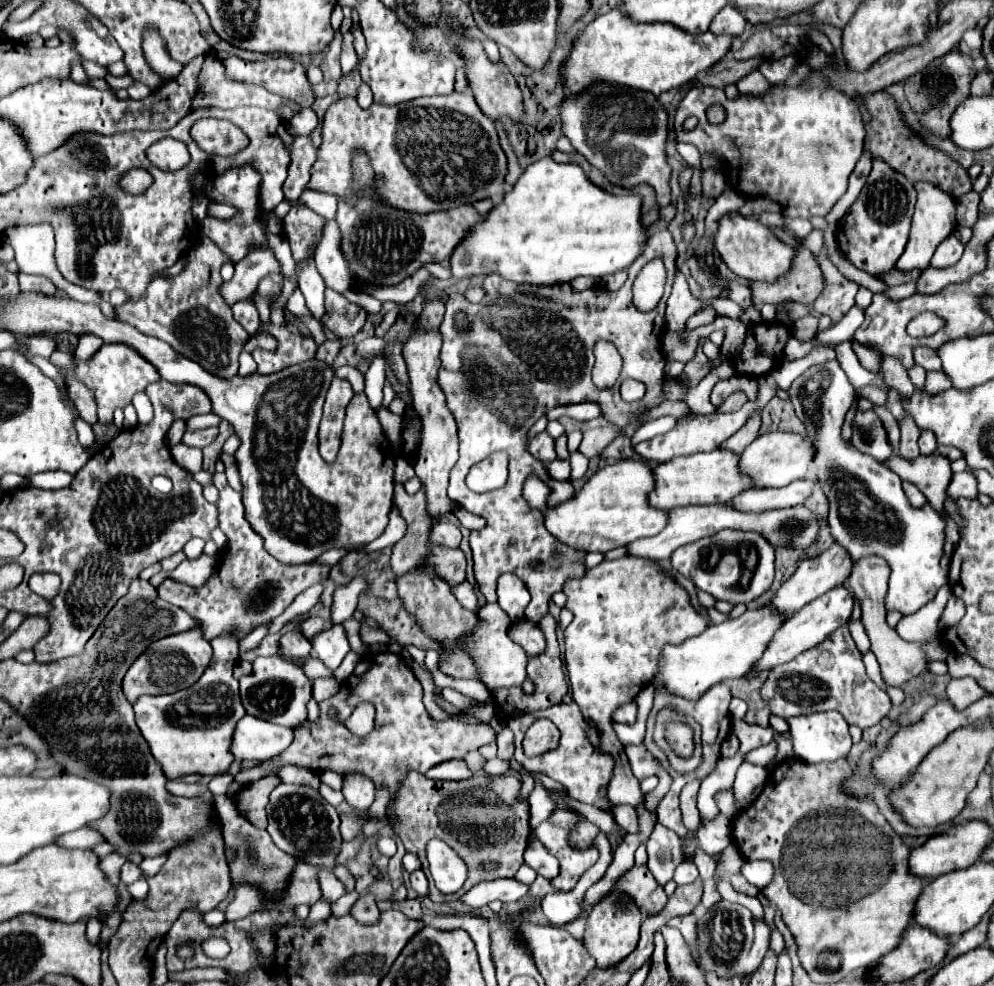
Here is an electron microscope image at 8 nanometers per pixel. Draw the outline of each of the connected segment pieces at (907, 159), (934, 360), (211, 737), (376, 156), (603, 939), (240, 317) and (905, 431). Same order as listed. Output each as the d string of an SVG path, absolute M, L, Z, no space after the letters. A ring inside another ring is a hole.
M876 92L876 94L868 94L864 98L870 114L872 114L872 122L866 126L866 140L864 146L878 158L882 158L886 164L890 164L896 172L904 174L910 182L932 182L938 188L942 188L946 194L958 198L964 196L972 190L972 180L968 178L968 170L964 170L960 164L956 164L952 158L948 158L944 152L930 148L924 144L922 138L914 136L912 132L908 132L902 126L900 114L894 106L894 100L888 98L884 92Z
M919 346L913 350L914 361L926 371L942 371L942 364L936 351Z
M222 634L222 636L214 638L210 644L214 648L212 662L194 686L174 692L174 694L168 694L168 696L140 696L134 704L136 724L142 732L142 736L146 738L152 756L156 758L156 762L160 762L168 780L176 780L186 774L200 774L200 776L224 774L228 770L230 762L234 760L232 754L228 752L232 732L234 732L236 722L246 714L244 706L240 702L240 696L238 696L238 680L232 676L234 662L238 660L238 642L234 636Z
M452 92L450 96L432 96L432 98L416 98L406 104L384 106L372 104L370 108L360 108L354 96L346 96L328 106L322 121L322 144L317 151L316 162L312 166L312 178L308 182L310 190L330 192L334 196L352 194L352 204L356 202L360 192L350 190L350 156L354 148L368 150L374 172L376 172L376 188L378 196L382 196L388 204L410 210L410 212L434 212L448 210L466 202L476 202L482 198L502 198L502 182L506 176L506 156L498 144L498 134L494 130L494 122L482 114L472 94Z
M610 894L608 898L600 900L586 916L586 934L584 934L584 946L596 960L596 966L604 970L608 966L616 966L628 954L632 954L634 948L638 946L640 924L642 924L642 914L628 896ZM612 898L624 898L624 900L612 900Z
M240 300L232 306L232 312L234 312L234 318L250 332L250 336L260 328L260 316L258 316L258 310L252 302Z
M904 412L904 418L900 420L900 448L896 450L896 456L908 460L908 458L916 458L918 452L918 436L920 436L920 428L912 422L912 416L908 412Z

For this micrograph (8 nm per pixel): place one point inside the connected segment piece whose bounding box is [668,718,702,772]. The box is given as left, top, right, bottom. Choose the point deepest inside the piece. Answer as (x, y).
(681, 764)

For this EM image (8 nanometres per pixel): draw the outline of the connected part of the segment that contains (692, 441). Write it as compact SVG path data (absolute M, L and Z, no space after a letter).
M767 377L764 383L760 384L757 398L754 401L748 401L738 412L730 412L730 414L720 414L720 412L714 412L714 414L708 414L708 416L698 416L698 414L688 414L684 418L678 420L676 428L670 430L668 434L662 434L662 436L656 436L652 440L646 440L646 442L640 442L634 450L640 458L648 460L648 462L654 462L654 464L662 464L662 462L668 462L670 458L676 458L676 456L690 456L690 454L696 454L696 452L708 452L708 450L716 450L726 438L730 438L736 430L740 430L749 417L752 414L761 414L766 404L776 395L777 384L770 377Z

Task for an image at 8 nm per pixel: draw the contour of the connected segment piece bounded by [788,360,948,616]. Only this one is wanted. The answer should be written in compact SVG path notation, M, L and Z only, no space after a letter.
M836 360L808 368L792 382L788 394L796 416L804 422L812 438L812 446L816 446L812 470L830 504L828 524L832 538L848 550L854 564L860 554L880 554L892 570L884 600L886 610L900 610L904 616L914 614L948 582L948 572L940 568L948 526L946 516L930 504L922 508L910 506L898 474L888 470L882 462L876 462L876 458L860 454L842 438L842 424L852 404L854 388Z

